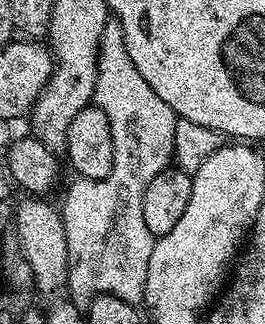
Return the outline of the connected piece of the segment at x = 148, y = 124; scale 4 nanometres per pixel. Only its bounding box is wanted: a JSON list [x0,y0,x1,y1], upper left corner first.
[62,16,177,308]

